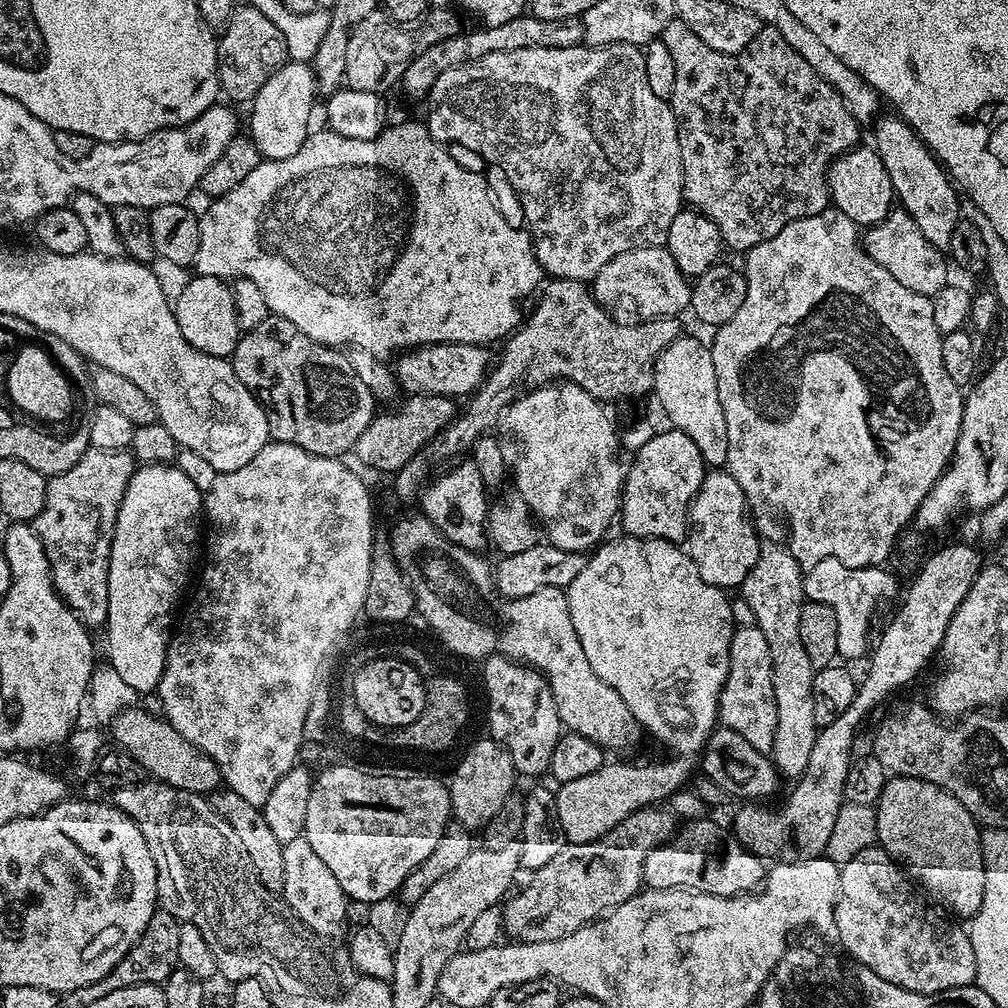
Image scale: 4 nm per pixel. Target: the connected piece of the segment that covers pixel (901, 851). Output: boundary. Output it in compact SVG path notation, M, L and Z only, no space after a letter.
M905 776L889 778L880 795L880 801L874 807L876 809L876 839L879 847L887 850L905 873L933 901L941 900L945 904L943 907L949 913L957 912L952 914L957 917L965 916L965 918L975 916L982 906L982 894L986 886L986 866L984 851L980 845L982 828L970 814L970 810L966 810L966 806L962 806L962 802L954 798L954 794L934 786L934 782Z

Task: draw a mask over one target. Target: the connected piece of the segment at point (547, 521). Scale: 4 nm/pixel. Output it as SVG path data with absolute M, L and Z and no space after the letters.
M557 382L521 394L500 417L498 439L511 483L516 483L515 491L538 517L543 531L544 528L548 531L547 543L562 550L587 553L595 549L609 535L608 527L614 524L620 510L625 474L622 464L620 468L622 445L618 428L612 425L604 408L607 407L601 401L586 394L577 384Z

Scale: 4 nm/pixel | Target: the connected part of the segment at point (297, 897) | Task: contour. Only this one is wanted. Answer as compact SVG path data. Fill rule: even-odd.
M306 839L286 842L282 850L282 863L285 882L281 892L286 905L317 936L326 940L335 940L348 923L349 900L338 884L338 878L330 874L326 862L314 854L314 846Z

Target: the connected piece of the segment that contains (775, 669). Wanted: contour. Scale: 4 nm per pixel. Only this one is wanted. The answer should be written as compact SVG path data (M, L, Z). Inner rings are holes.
M764 542L760 545L758 562L738 589L739 595L750 602L754 610L756 627L766 634L766 646L772 659L772 681L776 702L776 729L774 746L770 753L776 771L781 777L799 778L810 762L810 750L814 750L818 725L814 722L814 694L812 683L817 669L812 667L806 650L802 647L802 634L798 634L798 618L806 603L804 572L799 562L780 542Z

